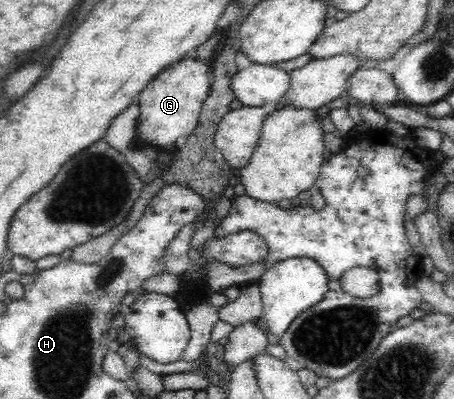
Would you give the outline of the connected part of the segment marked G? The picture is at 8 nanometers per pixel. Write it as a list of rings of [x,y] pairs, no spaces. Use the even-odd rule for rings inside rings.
[[[190,55],[171,64],[153,82],[149,82],[137,100],[140,114],[137,116],[136,146],[174,146],[177,138],[189,137],[199,123],[210,81],[209,64],[203,64]]]

